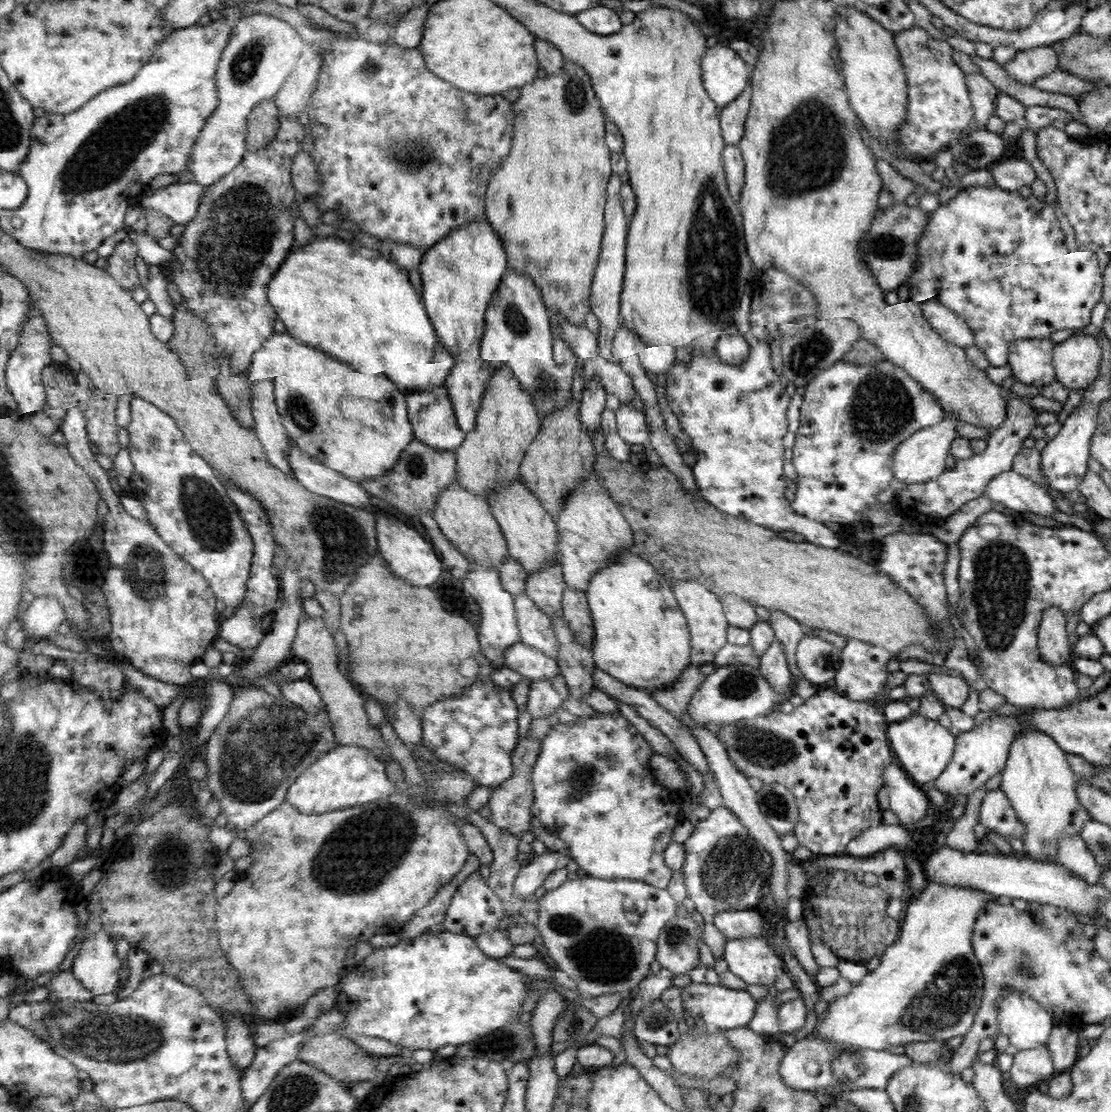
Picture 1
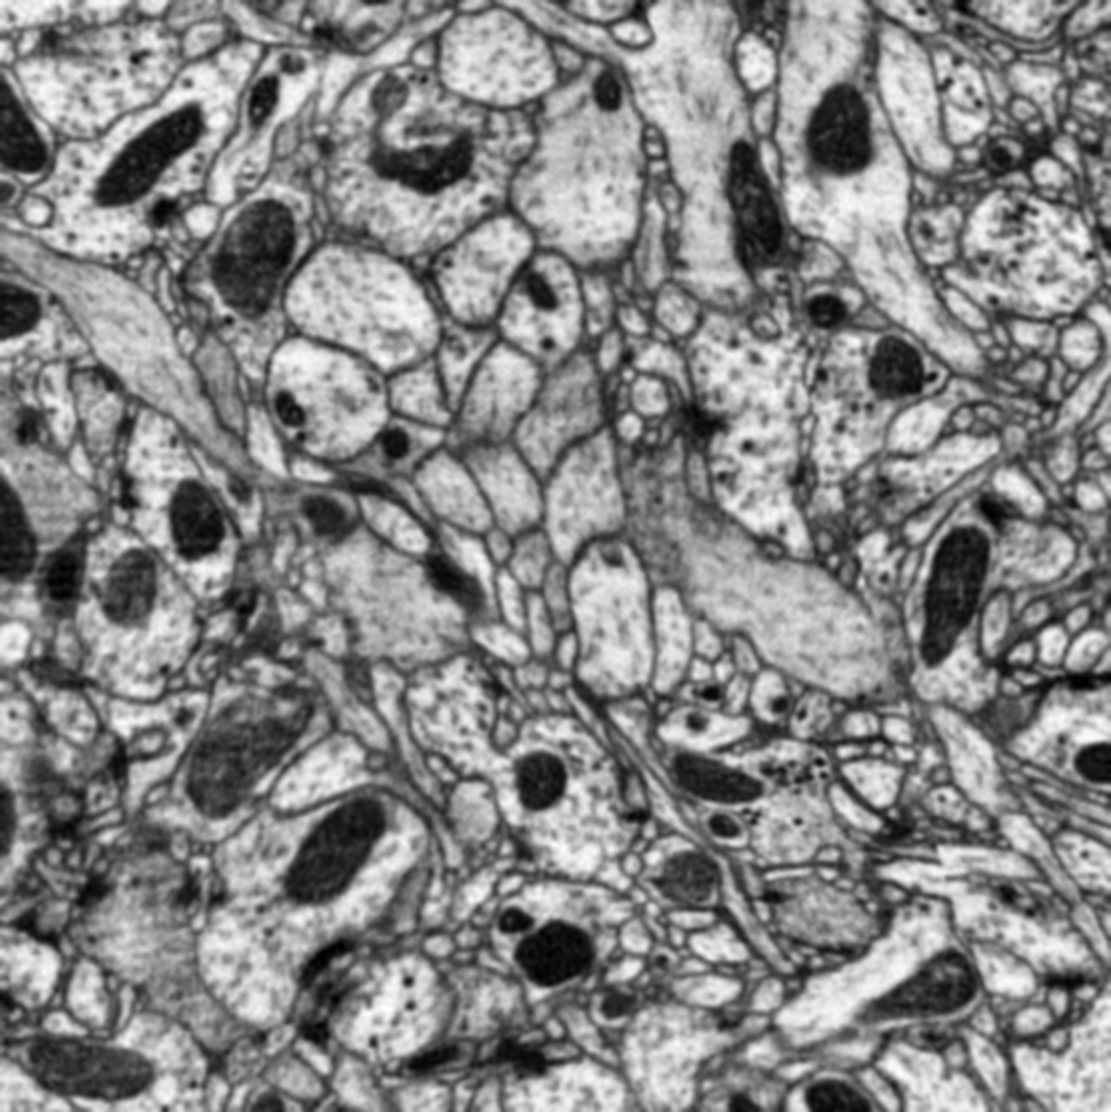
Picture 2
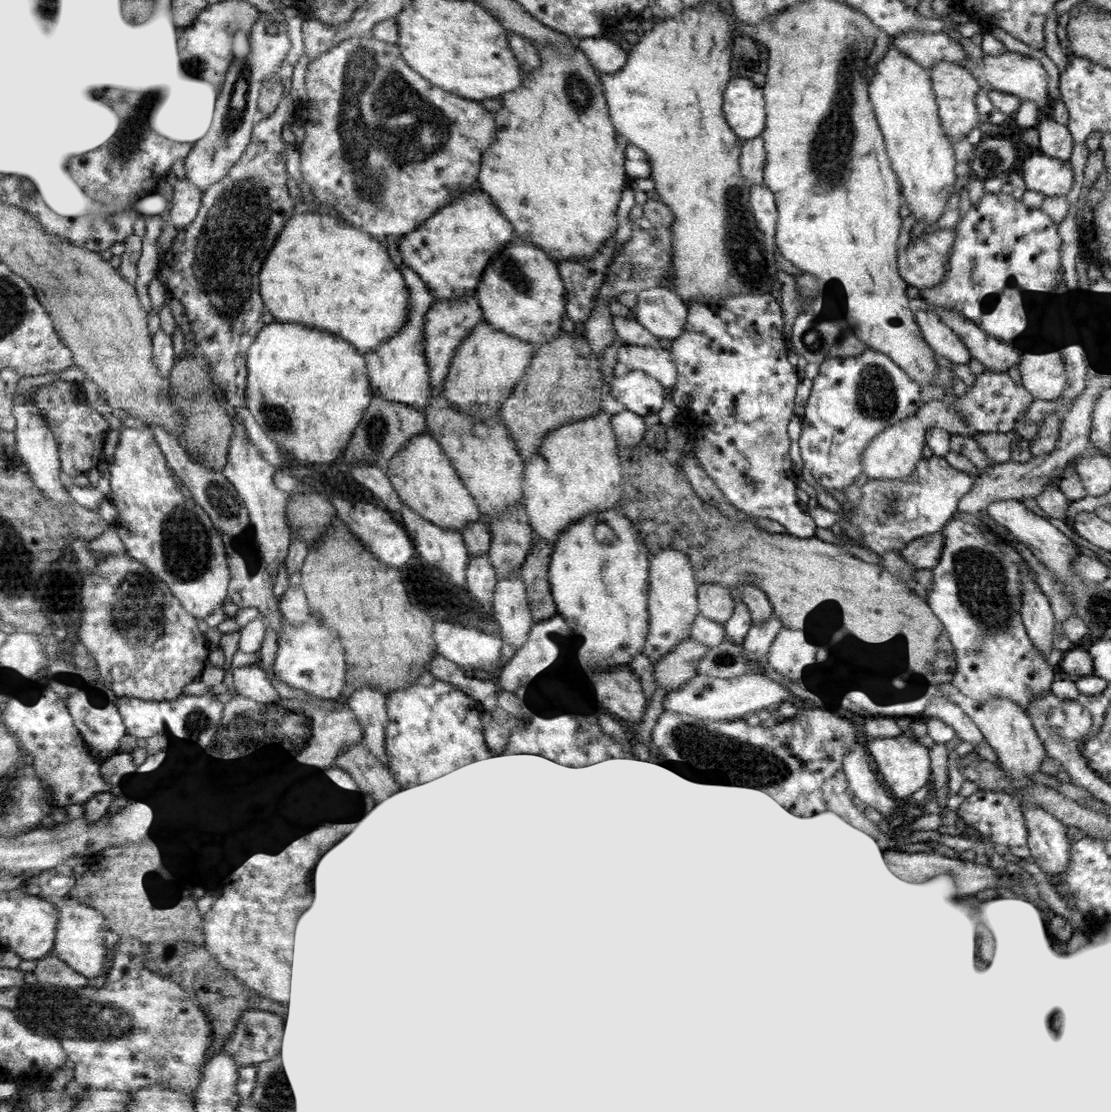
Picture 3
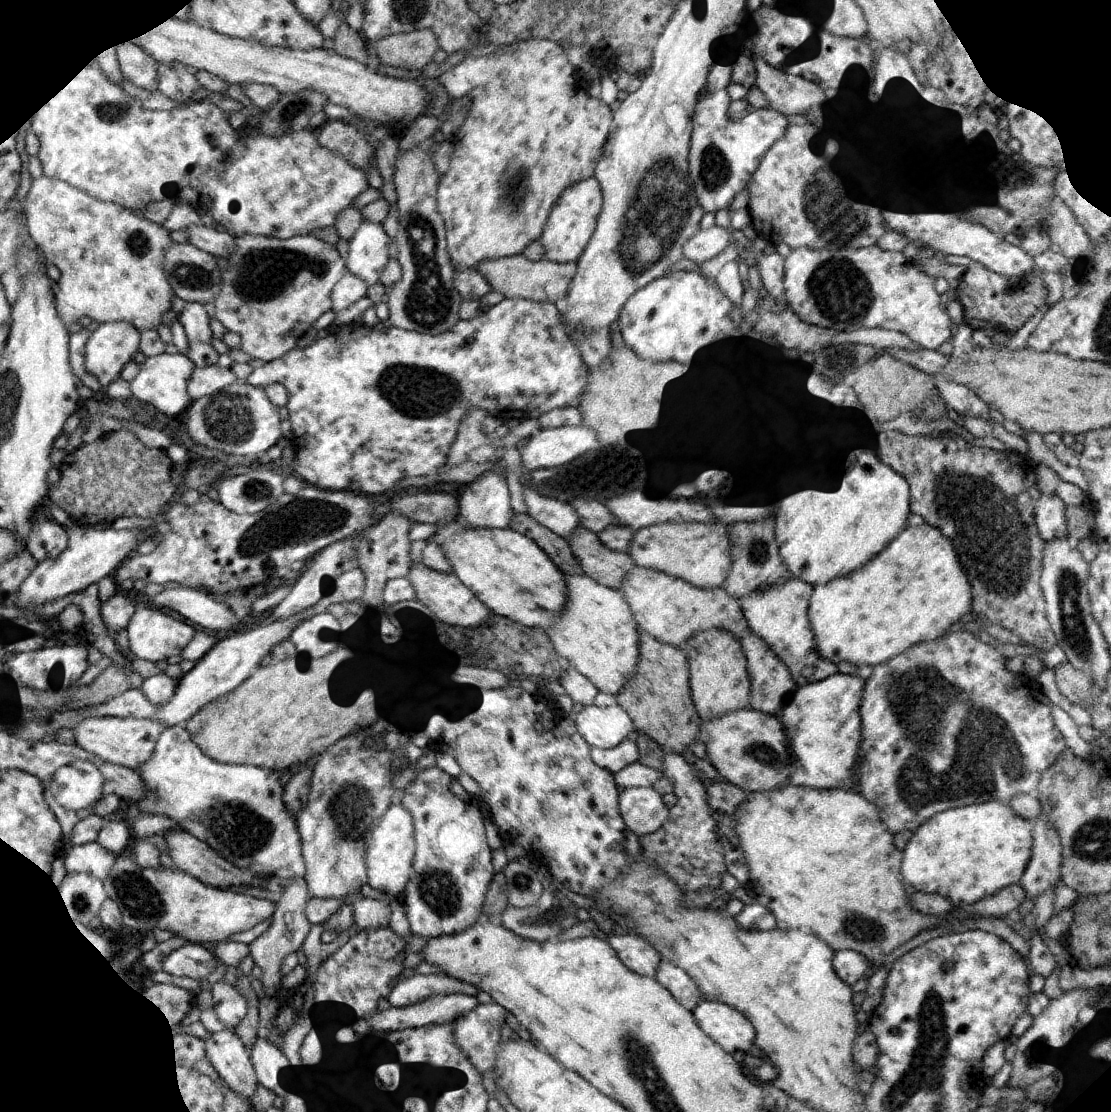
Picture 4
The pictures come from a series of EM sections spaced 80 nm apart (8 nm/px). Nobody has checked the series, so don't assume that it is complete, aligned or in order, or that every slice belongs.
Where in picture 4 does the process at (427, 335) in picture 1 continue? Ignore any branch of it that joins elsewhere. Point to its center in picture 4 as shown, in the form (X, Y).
(909, 591)

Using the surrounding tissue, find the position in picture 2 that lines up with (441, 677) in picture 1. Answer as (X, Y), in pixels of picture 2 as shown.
(427, 653)

